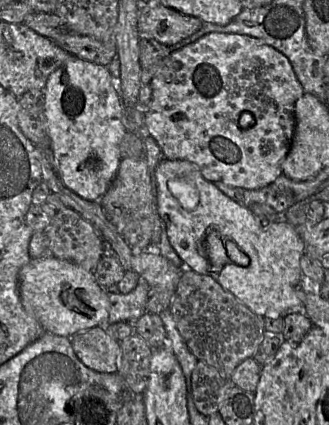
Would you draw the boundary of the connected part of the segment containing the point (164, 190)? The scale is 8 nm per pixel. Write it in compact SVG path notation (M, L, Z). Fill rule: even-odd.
M163 158L157 165L153 178L158 213L165 224L169 242L183 261L183 265L188 265L198 274L210 276L225 291L230 292L253 313L263 318L284 317L291 312L303 312L304 278L300 259L305 254L305 244L293 226L281 217L276 222L261 220L250 208L226 196L214 183L204 179L199 168L187 160ZM211 230L217 231L223 240L233 241L247 256L248 265L238 265L230 258L229 262L221 267L210 264L204 251L204 240L207 232Z

